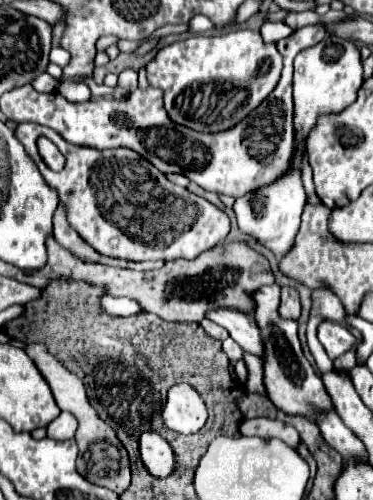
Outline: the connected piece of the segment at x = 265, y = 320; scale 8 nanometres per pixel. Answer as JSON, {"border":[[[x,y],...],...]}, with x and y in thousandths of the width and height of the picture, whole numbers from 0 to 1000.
{"border":[[[721,570],[700,574],[678,586],[678,598],[689,606],[684,618],[684,642],[700,658],[705,682],[710,682],[710,778],[721,798],[737,814],[764,822],[769,830],[818,830],[828,838],[850,838],[850,822],[882,822],[898,818],[893,802],[882,798],[882,786],[871,782],[871,770],[861,766],[861,754],[845,746],[823,714],[812,710],[802,674],[796,674],[796,642],[753,638],[743,626],[748,614],[748,574]]]}

